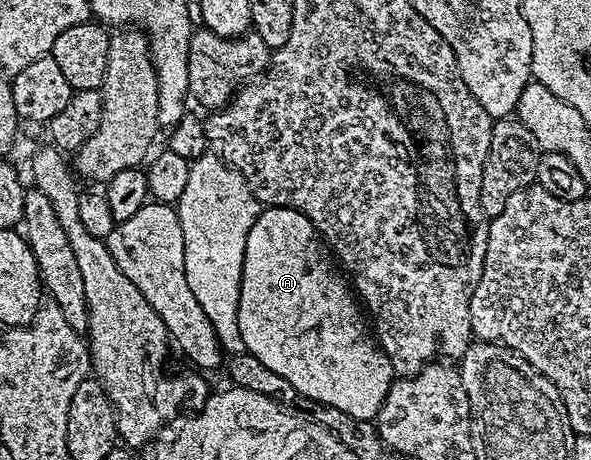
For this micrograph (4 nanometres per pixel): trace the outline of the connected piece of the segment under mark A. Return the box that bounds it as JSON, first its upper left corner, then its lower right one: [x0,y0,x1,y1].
[238,207,396,422]

